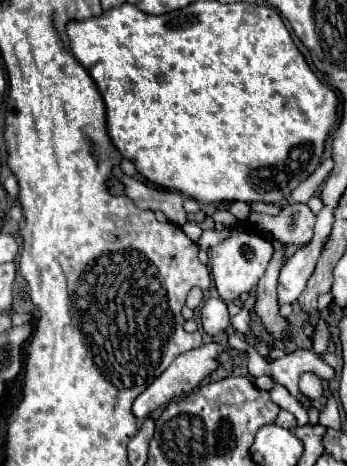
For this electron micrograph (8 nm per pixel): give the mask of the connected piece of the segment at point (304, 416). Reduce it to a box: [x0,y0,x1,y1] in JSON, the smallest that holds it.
[270,385,308,425]

